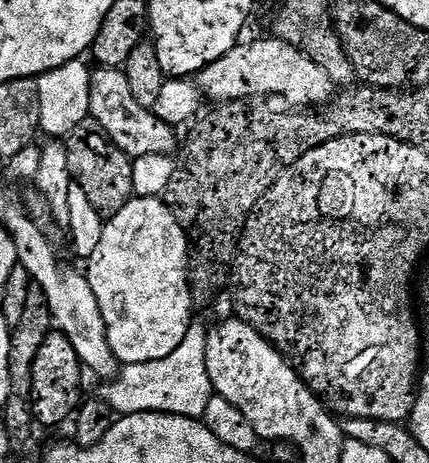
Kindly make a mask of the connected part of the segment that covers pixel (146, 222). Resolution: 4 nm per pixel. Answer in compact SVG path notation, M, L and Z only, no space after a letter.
M132 198L115 216L105 221L106 228L97 237L94 252L87 259L86 277L96 296L101 314L106 324L106 339L119 365L157 364L169 360L174 351L182 348L184 336L192 322L192 315L187 311L193 304L186 300L183 293L182 259L185 256L185 243L182 232L175 227L174 221L157 215L160 202L157 198L138 200Z

